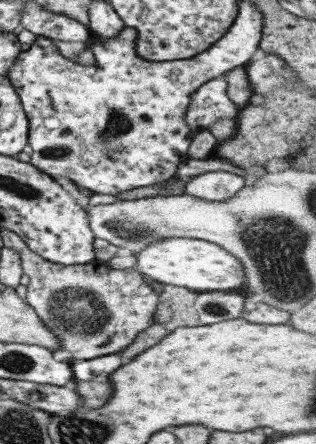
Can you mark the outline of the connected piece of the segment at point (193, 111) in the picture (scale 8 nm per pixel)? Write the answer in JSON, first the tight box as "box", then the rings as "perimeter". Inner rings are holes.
{"box":[185,76,239,133],"perimeter":[[[224,76],[210,79],[193,91],[185,113],[186,126],[190,133],[208,129],[208,125],[213,125],[218,118],[236,119],[239,107],[228,99],[225,91]]]}

